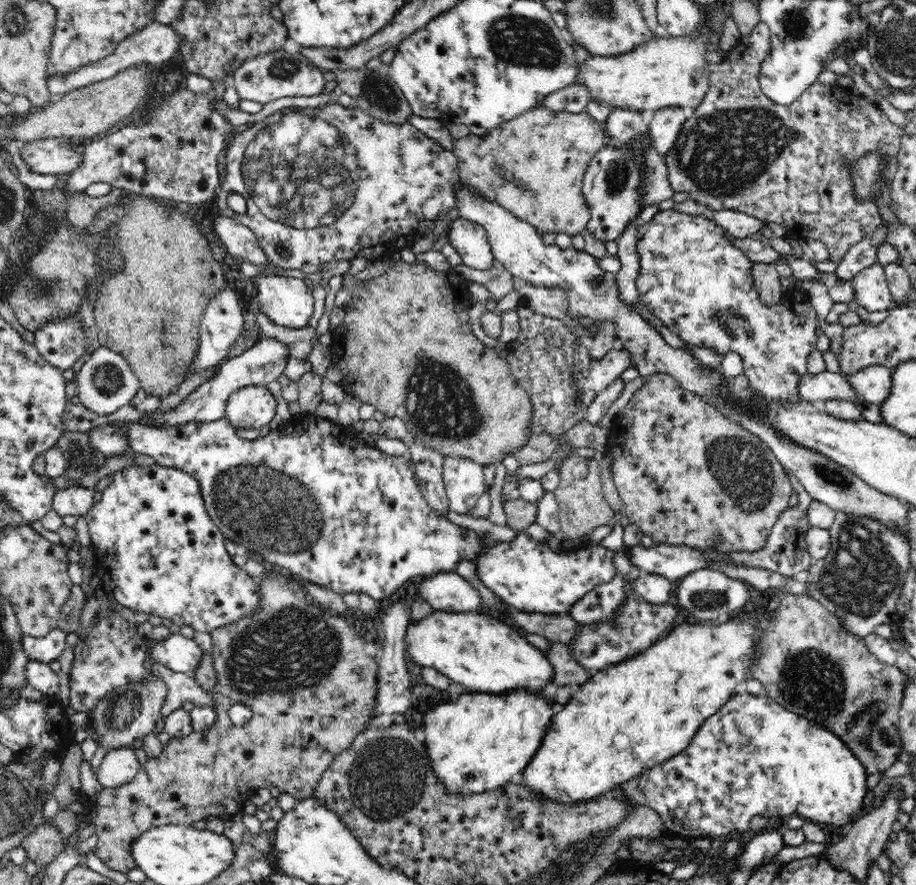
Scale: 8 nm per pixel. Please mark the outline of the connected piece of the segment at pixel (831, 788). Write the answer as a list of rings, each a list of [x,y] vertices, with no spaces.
[[[738,691],[716,714],[709,716],[694,735],[686,750],[620,783],[627,807],[652,808],[663,823],[660,836],[692,841],[717,838],[731,832],[746,833],[755,816],[767,819],[792,814],[832,825],[837,830],[852,824],[859,816],[866,795],[866,769],[832,731],[786,710],[766,694]]]

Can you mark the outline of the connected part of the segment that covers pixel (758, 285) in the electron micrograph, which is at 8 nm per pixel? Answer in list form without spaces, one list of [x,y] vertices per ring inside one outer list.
[[[752,261],[750,270],[753,276],[753,285],[759,292],[761,301],[768,306],[780,302],[786,288],[785,282],[777,271],[777,266],[774,263]]]

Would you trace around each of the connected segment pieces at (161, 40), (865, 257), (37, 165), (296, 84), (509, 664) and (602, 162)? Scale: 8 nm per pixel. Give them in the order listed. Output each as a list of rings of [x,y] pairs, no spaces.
[[[154,21],[152,24],[145,26],[137,33],[131,34],[118,44],[116,50],[101,61],[83,66],[81,69],[68,73],[67,75],[56,75],[47,79],[48,88],[53,98],[59,95],[65,95],[67,92],[82,88],[96,81],[105,81],[113,77],[118,71],[126,70],[134,65],[144,63],[159,66],[168,61],[176,52],[180,50],[183,43],[183,36],[178,34],[171,25]]]
[[[880,224],[872,235],[848,249],[834,272],[840,283],[851,282],[863,268],[874,264],[878,260],[876,258],[876,246],[884,243],[886,232],[888,232],[888,229],[884,229],[884,225]]]
[[[47,138],[20,144],[19,153],[32,172],[52,174],[65,179],[83,161],[83,152],[72,148],[73,141],[61,142],[60,138]]]
[[[270,51],[254,58],[246,59],[233,70],[232,82],[242,100],[254,100],[268,104],[278,98],[316,96],[325,89],[330,75],[320,70],[308,56],[301,52]]]
[[[433,610],[424,618],[410,620],[404,636],[404,645],[415,663],[432,667],[445,674],[456,684],[462,684],[467,692],[491,692],[502,694],[514,688],[527,688],[543,692],[544,686],[552,680],[552,665],[541,649],[532,646],[518,631],[505,624],[505,620],[495,619],[482,612],[445,612]]]
[[[607,144],[592,157],[582,180],[582,194],[590,211],[587,227],[594,238],[615,241],[628,226],[626,222],[638,216],[640,212],[638,184],[640,184],[640,169],[634,161],[632,147],[616,149],[614,145]]]

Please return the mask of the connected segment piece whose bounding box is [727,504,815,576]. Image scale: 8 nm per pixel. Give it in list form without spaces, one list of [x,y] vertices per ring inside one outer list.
[[[796,504],[796,506],[788,506],[788,508],[780,514],[780,518],[778,518],[776,524],[772,527],[768,540],[760,550],[756,550],[756,552],[753,553],[744,551],[729,552],[727,556],[729,556],[735,564],[741,564],[741,566],[764,568],[778,572],[778,574],[782,574],[782,576],[794,576],[794,574],[798,574],[800,570],[806,570],[810,564],[815,562],[807,551],[805,539],[805,534],[810,527],[807,513],[799,507],[799,504]]]

